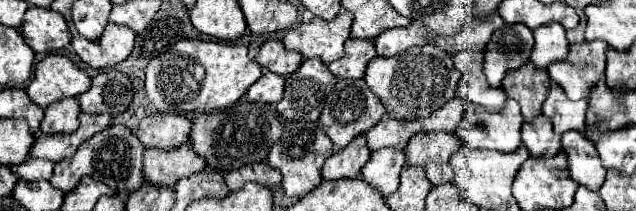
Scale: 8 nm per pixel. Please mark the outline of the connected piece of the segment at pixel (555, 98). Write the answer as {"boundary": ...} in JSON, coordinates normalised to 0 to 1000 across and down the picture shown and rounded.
{"boundary":[[[866,393],[866,431],[860,479],[854,488],[854,545],[860,545],[869,573],[869,602],[876,630],[888,621],[920,621],[920,536],[923,536],[926,469],[898,479],[892,469],[888,431],[876,393]]]}

